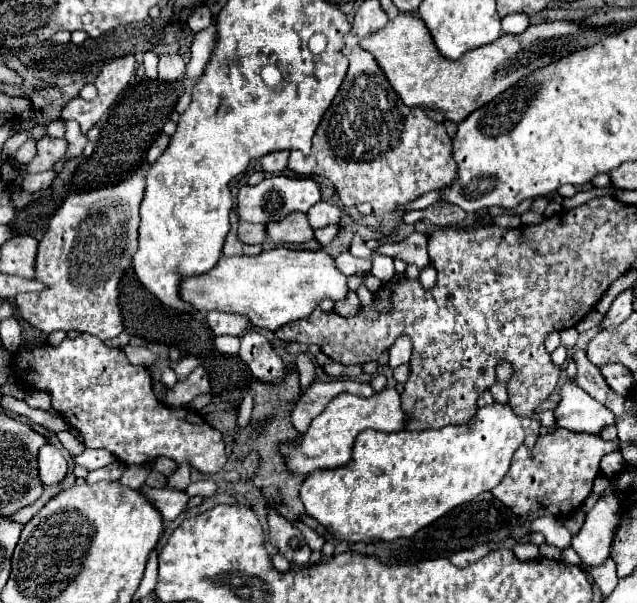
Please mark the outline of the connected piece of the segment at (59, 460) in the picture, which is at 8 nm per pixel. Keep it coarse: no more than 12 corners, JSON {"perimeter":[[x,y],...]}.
{"perimeter":[[56,446],[38,452],[42,484],[62,482],[68,462]]}

